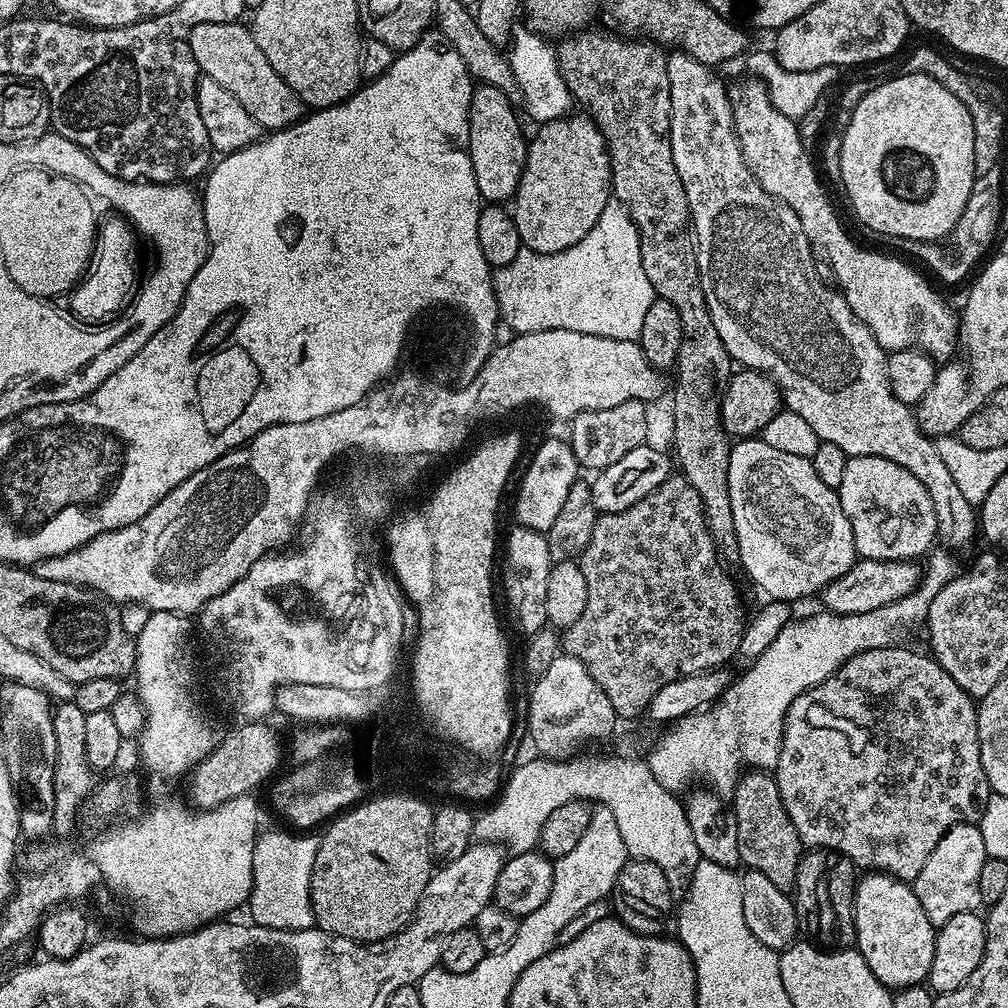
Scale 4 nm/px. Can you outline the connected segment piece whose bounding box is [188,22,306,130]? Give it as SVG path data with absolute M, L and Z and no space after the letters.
M202 22L195 24L188 35L188 45L190 46L190 54L194 54L194 62L200 67L201 73L225 87L234 98L238 98L247 114L250 114L250 117L260 124L261 129L289 128L290 125L304 119L306 115L304 100L298 98L298 94L294 94L294 90L290 90L290 86L286 86L286 82L280 77L278 70L274 70L274 66L270 66L270 62L266 62L266 54L262 54L262 50L258 50L258 42L254 42L252 29L247 23Z

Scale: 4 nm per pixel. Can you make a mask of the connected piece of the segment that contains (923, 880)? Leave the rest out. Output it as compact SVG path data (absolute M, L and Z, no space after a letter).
M975 823L954 826L930 850L930 858L926 858L926 866L918 873L918 878L911 881L918 902L922 902L922 910L926 910L926 918L937 926L950 922L954 914L975 912L981 907L978 894L978 877L982 871L982 862L989 859L983 848L982 834Z

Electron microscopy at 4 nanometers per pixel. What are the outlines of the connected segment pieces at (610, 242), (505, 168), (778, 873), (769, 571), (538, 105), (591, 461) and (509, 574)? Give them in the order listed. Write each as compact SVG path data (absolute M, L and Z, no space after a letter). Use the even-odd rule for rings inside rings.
M609 199L602 218L594 222L594 230L574 246L554 254L531 252L521 247L518 258L506 266L495 269L492 285L503 327L513 328L516 334L542 330L574 330L578 334L594 334L602 338L639 341L642 318L650 310L654 293L646 270L642 270L640 257L640 231L619 200Z
M477 83L475 87L473 87L472 97L470 98L470 114L468 115L468 153L470 154L470 162L474 166L474 182L478 182L481 201L487 202L488 204L503 205L505 202L511 201L516 195L516 187L522 178L522 170L526 166L528 140L526 139L526 135L524 136L523 130L520 129L520 120L516 117L516 112L518 112L517 105L512 104L510 98L506 98L506 94L502 94L502 90L498 90L498 86Z
M764 770L745 771L736 783L736 791L731 793L730 807L738 826L740 864L745 869L766 874L774 886L791 889L798 874L802 845L794 822L790 822L790 814L786 814L786 806L782 806L775 775Z
M762 438L737 439L728 450L728 493L730 494L730 510L734 510L734 530L740 551L738 564L744 567L745 574L765 592L765 597L797 602L796 600L802 599L803 596L812 596L815 592L816 595L823 593L825 586L831 580L842 578L842 574L846 574L846 570L855 566L858 557L854 546L854 530L850 526L850 518L846 518L846 514L842 510L840 493L837 489L826 486L826 482L822 482L822 478L818 478L818 470L814 470L809 457L786 454L786 450L774 450L774 446L770 446Z
M516 26L512 29L511 44L512 52L507 53L507 58L514 70L514 78L518 78L518 86L524 95L523 111L528 111L529 118L536 120L537 125L549 124L552 120L569 115L573 111L574 101L566 82L562 82L555 47L545 37L539 36L527 26Z
M631 400L622 402L622 406L610 406L606 410L590 410L580 412L570 421L572 436L570 443L574 450L574 458L581 469L599 470L606 466L614 466L618 458L626 458L630 450L642 446L648 439L648 412L645 401Z
M512 526L508 532L508 541L502 544L502 564L504 560L504 596L508 599L508 612L516 619L518 627L525 637L534 635L547 624L546 586L550 583L550 570L553 561L547 535L529 528Z

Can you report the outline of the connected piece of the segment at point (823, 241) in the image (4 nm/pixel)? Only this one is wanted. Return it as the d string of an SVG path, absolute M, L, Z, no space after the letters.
M756 78L740 80L736 85L727 89L728 100L732 104L732 117L734 118L734 128L736 137L740 143L740 149L744 155L744 160L750 166L750 170L758 182L774 198L778 198L802 222L802 230L806 230L809 240L821 253L826 254L833 266L834 274L837 275L836 284L838 291L846 298L850 310L854 310L857 318L874 334L874 338L888 352L897 352L903 348L918 348L922 352L927 352L933 360L937 362L947 362L957 355L958 341L960 339L960 322L957 313L952 313L952 308L928 285L928 280L920 272L915 272L907 259L899 255L887 256L884 252L871 252L868 248L863 248L860 244L855 244L848 237L848 232L844 229L842 221L836 217L836 212L832 209L830 194L826 190L817 187L815 175L809 168L813 157L809 149L804 146L801 131L797 121L791 120L786 114L782 114L774 106L770 98L768 89Z

